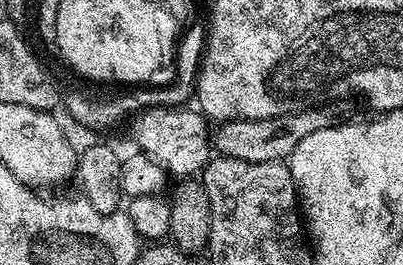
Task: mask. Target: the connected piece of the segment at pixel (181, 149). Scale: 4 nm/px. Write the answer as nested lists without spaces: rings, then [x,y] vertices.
[[[169,106],[147,107],[138,112],[128,126],[139,153],[156,161],[171,177],[190,178],[201,173],[212,159],[212,128],[201,111],[180,111],[184,110]]]

